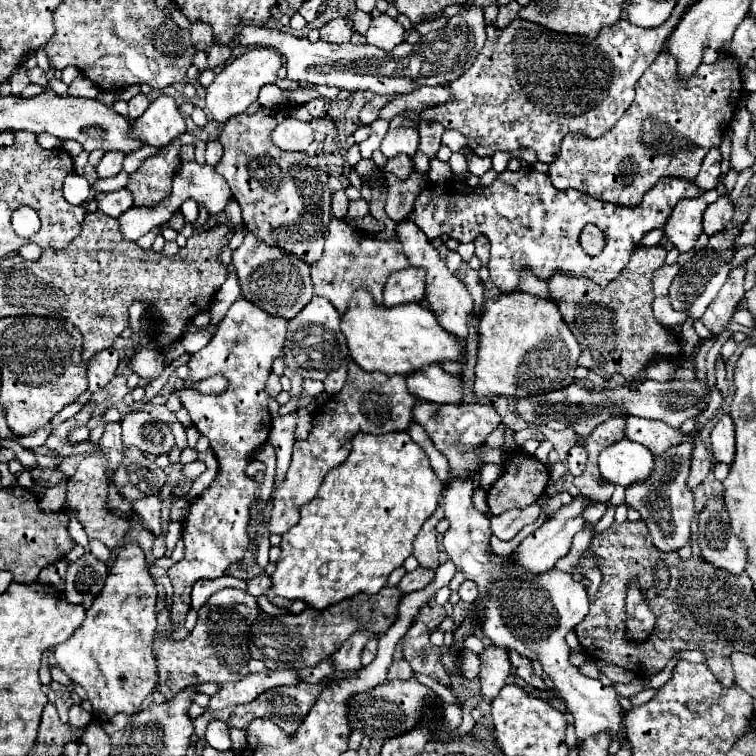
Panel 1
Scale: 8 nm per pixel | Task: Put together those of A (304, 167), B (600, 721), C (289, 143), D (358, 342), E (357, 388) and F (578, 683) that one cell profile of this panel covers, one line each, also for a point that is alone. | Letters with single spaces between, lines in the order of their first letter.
A
B F
C
D
E

